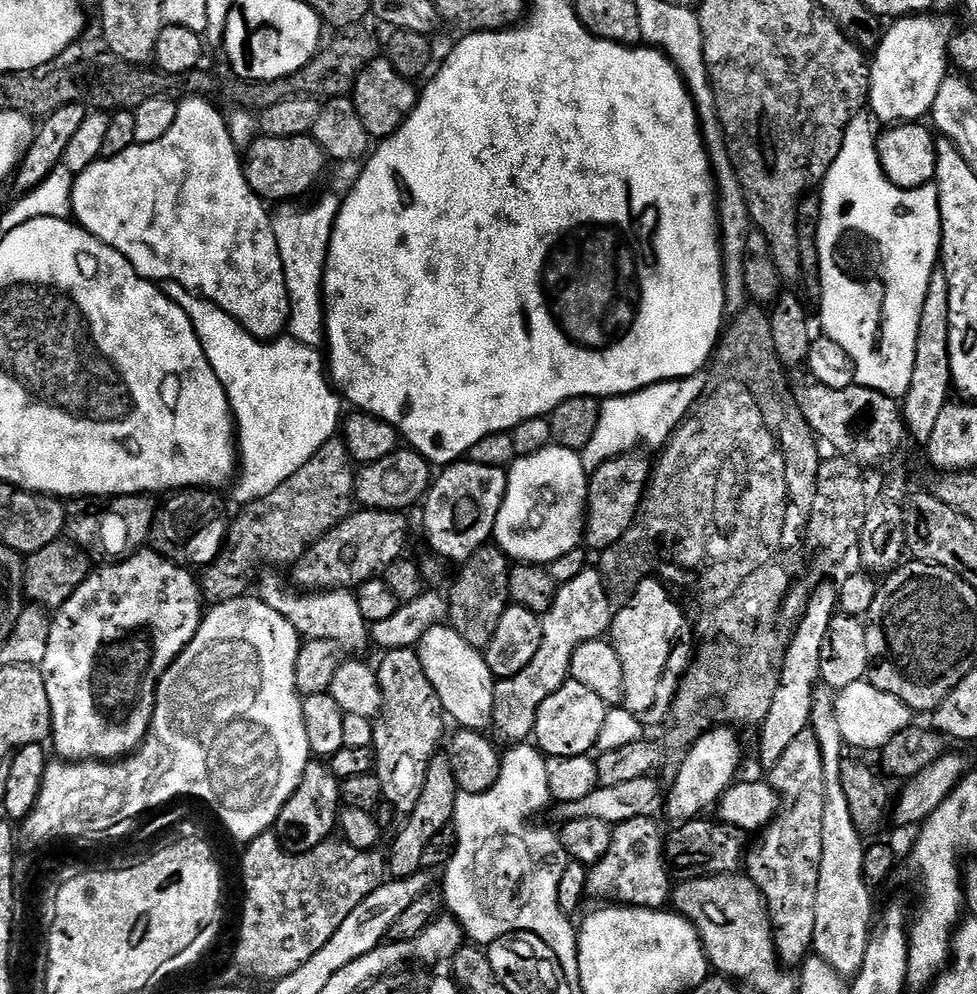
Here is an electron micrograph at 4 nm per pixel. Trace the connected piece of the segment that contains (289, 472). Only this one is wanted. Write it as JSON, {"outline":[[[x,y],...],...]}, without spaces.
{"outline":[[[169,283],[166,291],[170,299],[179,302],[186,310],[202,342],[206,358],[228,395],[234,428],[238,433],[238,475],[234,480],[236,489],[233,490],[231,499],[236,499],[240,506],[254,504],[257,500],[266,498],[266,494],[278,490],[278,486],[282,486],[282,482],[286,482],[290,476],[296,476],[298,470],[302,470],[306,462],[314,459],[326,446],[326,442],[330,442],[337,435],[345,415],[345,401],[330,383],[325,357],[321,353],[319,356],[313,345],[293,338],[260,340],[226,310],[199,294],[189,292],[181,284]]]}

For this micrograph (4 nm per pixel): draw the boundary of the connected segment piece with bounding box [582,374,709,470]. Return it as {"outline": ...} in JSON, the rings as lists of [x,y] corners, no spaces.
{"outline":[[[704,374],[685,376],[683,380],[663,380],[661,384],[646,386],[629,396],[614,396],[603,401],[600,422],[594,438],[582,450],[584,467],[595,470],[600,464],[616,456],[635,453],[643,444],[659,449],[672,439],[672,433],[684,423],[697,400],[708,386],[709,377]]]}

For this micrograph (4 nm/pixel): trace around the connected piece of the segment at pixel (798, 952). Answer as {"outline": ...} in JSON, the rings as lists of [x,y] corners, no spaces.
{"outline":[[[807,730],[794,739],[782,754],[781,760],[770,771],[770,783],[785,801],[792,805],[785,807],[773,822],[763,829],[764,837],[756,849],[746,856],[746,874],[760,887],[772,917],[775,929],[776,951],[781,961],[803,961],[813,947],[815,930],[815,900],[818,898],[819,868],[822,862],[822,822],[826,809],[824,794],[823,754],[819,740],[812,730]]]}

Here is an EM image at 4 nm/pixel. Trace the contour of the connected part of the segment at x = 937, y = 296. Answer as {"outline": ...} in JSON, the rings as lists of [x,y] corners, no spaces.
{"outline":[[[935,273],[927,290],[926,302],[923,304],[922,322],[920,323],[918,350],[915,354],[914,378],[911,389],[904,398],[904,418],[909,433],[926,442],[938,422],[938,414],[949,403],[952,382],[952,359],[949,357],[949,318],[950,318],[950,284],[947,275]]]}

